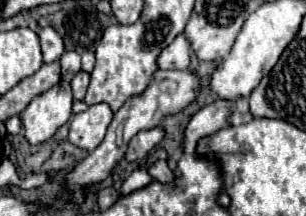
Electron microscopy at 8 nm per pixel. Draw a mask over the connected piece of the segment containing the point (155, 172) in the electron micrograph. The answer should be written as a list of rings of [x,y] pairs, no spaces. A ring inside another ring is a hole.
[[[157,160],[157,162],[149,168],[149,174],[151,174],[157,182],[161,182],[161,184],[169,184],[169,182],[173,182],[173,178],[175,178],[165,160]]]

